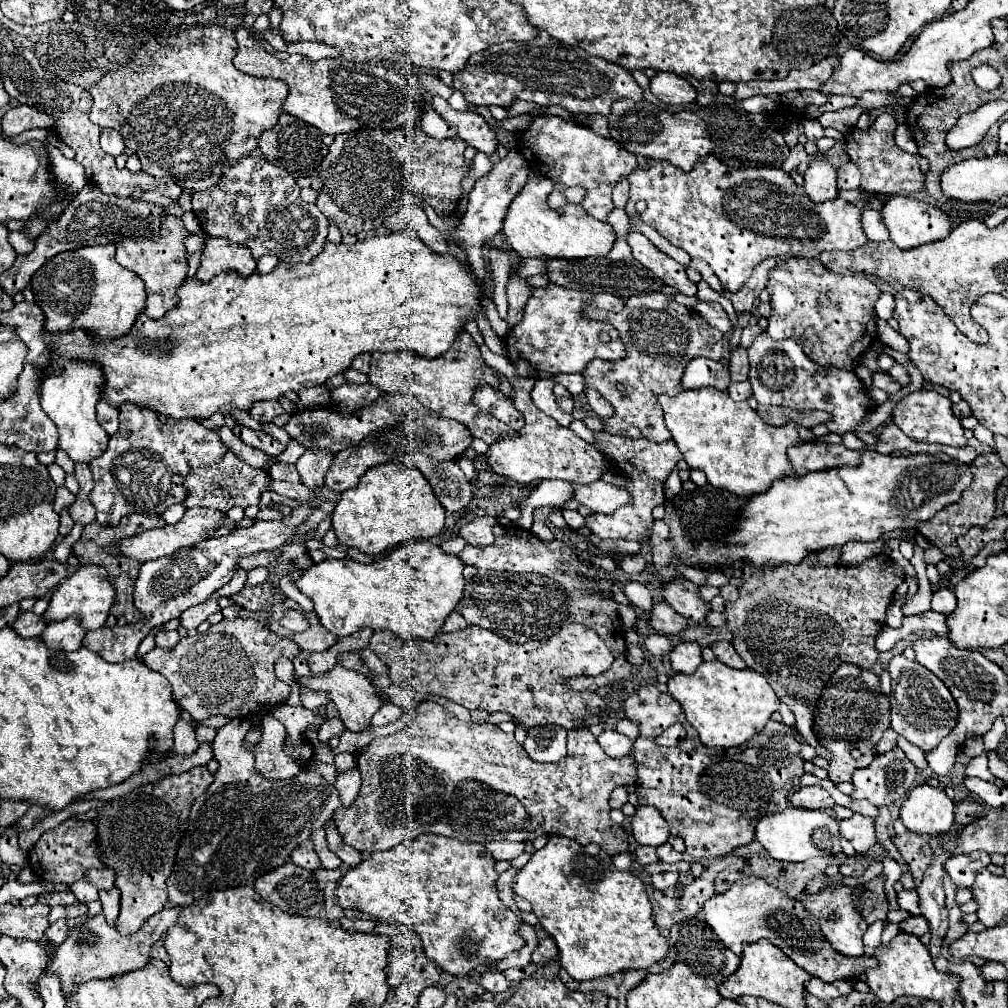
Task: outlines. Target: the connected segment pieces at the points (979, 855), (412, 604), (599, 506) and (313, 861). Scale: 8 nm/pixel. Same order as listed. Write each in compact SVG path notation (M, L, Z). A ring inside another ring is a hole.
M983 851L967 853L967 855L955 855L945 863L945 871L959 887L971 887L975 881L975 875L979 869L987 867L991 863L991 857Z
M411 541L389 551L383 559L373 563L357 563L351 559L325 559L323 563L303 571L295 585L315 603L315 613L321 625L333 635L343 637L361 631L363 627L371 627L373 631L393 631L405 641L433 639L441 631L445 619L455 611L457 603L461 601L465 579L463 565L453 553L445 553L439 545L433 545L431 541Z
M599 479L589 485L575 485L575 499L581 505L591 507L595 513L613 513L617 507L627 505L631 501L631 495L625 489Z
M311 841L303 843L303 845L291 855L291 861L293 861L295 865L303 867L303 869L309 869L309 871L315 871L315 869L319 867L319 857L317 857Z

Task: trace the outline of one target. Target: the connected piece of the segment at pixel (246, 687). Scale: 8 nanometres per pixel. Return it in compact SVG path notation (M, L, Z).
M235 617L235 619L223 619L217 625L211 625L205 633L183 637L179 645L169 651L155 647L143 657L143 663L153 671L161 673L163 677L167 677L167 681L173 687L175 703L183 711L187 711L195 721L203 721L213 715L225 715L229 719L245 719L251 713L271 711L275 705L287 701L291 687L289 683L283 683L277 679L273 665L281 655L293 659L297 653L299 653L299 647L293 641L273 635L261 621Z

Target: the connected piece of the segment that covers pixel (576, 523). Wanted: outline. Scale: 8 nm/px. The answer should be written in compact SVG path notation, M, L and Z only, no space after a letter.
M561 509L561 515L565 517L565 521L567 521L567 525L569 525L569 529L573 529L573 531L577 531L579 527L583 527L585 523L585 519L577 513L577 511L571 511L571 509Z

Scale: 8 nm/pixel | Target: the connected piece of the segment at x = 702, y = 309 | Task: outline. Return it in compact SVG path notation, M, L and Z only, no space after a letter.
M699 301L695 305L695 311L715 329L729 333L731 331L731 323L727 319L727 313L723 311L723 307L719 303L709 303L709 301Z

